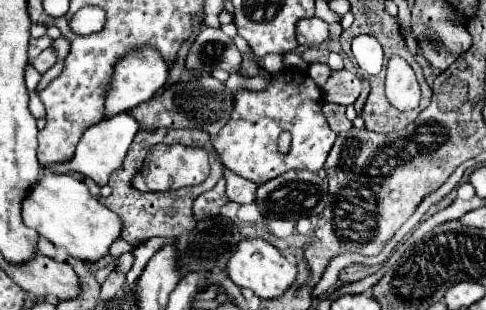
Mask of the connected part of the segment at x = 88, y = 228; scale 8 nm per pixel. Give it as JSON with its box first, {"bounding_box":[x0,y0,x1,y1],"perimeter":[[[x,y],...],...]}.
{"bounding_box":[23,173,123,263],"perimeter":[[[55,173],[45,175],[37,183],[35,191],[31,191],[31,199],[23,203],[23,221],[55,247],[67,249],[69,257],[83,263],[97,263],[107,257],[109,247],[121,237],[123,231],[123,221],[119,215],[93,199],[81,179]]]}

